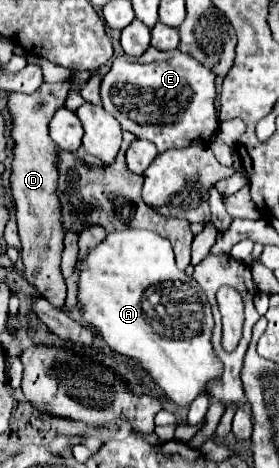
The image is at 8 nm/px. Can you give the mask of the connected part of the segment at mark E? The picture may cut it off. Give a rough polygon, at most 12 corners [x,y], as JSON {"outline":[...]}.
{"outline":[[179,50],[119,56],[101,104],[159,152],[217,132],[215,74]]}

